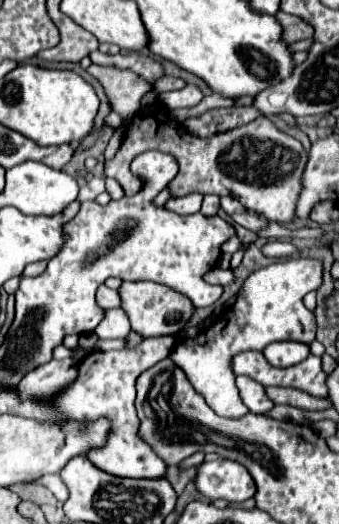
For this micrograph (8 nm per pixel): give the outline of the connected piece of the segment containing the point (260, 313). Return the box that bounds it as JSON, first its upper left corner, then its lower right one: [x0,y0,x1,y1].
[170,257,322,417]

